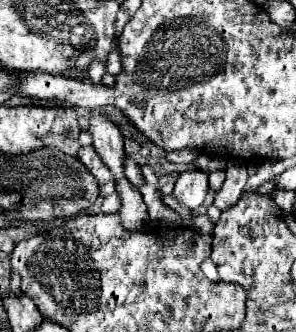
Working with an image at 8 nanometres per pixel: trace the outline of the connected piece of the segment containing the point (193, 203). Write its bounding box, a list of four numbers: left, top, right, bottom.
[171,169,209,211]

